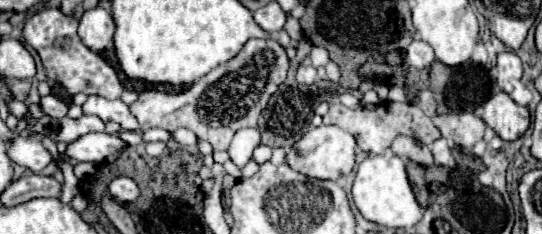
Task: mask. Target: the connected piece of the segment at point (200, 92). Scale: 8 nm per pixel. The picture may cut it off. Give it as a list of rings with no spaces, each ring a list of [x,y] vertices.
[[[248,40],[244,48],[226,64],[216,66],[206,76],[198,78],[188,90],[168,94],[160,90],[146,90],[130,104],[130,112],[140,122],[140,130],[164,128],[190,128],[200,140],[212,144],[214,150],[228,150],[232,136],[240,128],[256,128],[260,112],[266,108],[268,98],[286,80],[288,56],[276,40]]]

